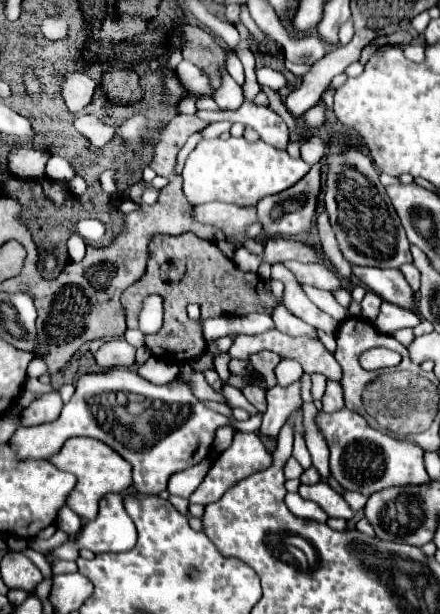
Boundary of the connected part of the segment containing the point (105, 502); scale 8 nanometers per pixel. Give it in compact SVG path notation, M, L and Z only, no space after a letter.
M106 494L106 498L102 498L100 502L100 512L96 516L96 520L90 520L78 534L78 538L46 552L46 560L48 564L52 564L54 560L76 560L78 558L78 550L80 548L88 548L92 550L94 554L100 554L100 552L126 552L130 548L134 548L136 544L136 528L134 528L134 522L130 520L130 516L126 514L124 506L122 506L122 500L124 500L124 494Z

